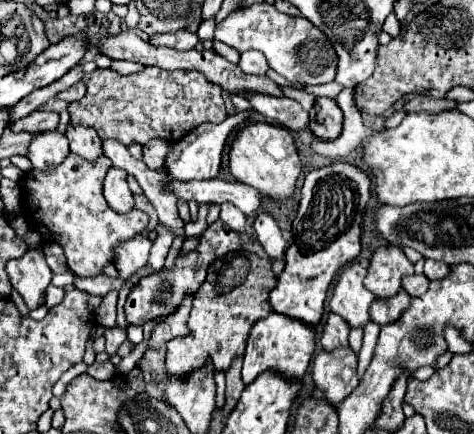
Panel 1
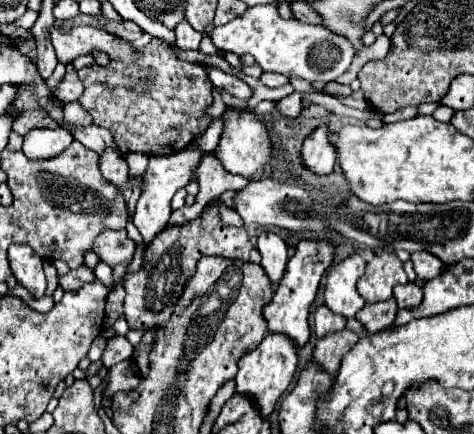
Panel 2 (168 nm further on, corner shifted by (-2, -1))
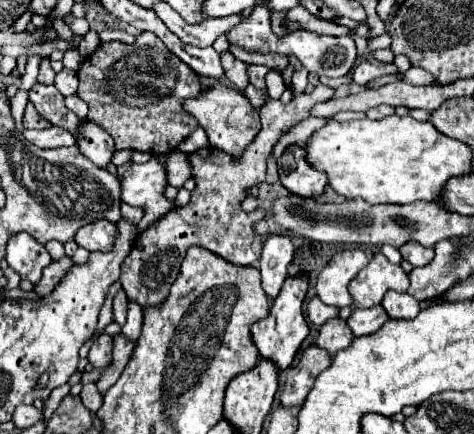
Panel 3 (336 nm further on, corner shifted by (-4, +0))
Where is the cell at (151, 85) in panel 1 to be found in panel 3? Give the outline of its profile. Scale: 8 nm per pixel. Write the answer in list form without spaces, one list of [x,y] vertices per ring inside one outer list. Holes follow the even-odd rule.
[[[141,32],[135,44],[101,44],[99,50],[85,58],[77,74],[77,96],[89,104],[87,118],[111,134],[117,150],[127,148],[165,156],[197,128],[191,114],[185,114],[183,102],[203,92],[201,76],[189,70],[175,54],[169,54],[153,32]]]

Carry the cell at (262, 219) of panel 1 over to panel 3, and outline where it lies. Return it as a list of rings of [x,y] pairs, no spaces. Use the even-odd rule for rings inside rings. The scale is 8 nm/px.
[[[269,236],[263,244],[259,270],[261,286],[269,298],[275,298],[287,278],[287,266],[293,260],[293,244],[289,236]]]

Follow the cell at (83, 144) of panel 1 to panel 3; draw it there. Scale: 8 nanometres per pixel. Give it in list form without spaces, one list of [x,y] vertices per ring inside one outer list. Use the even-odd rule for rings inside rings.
[[[67,96],[67,98],[65,98],[65,106],[67,106],[69,110],[73,110],[81,120],[87,118],[89,108],[87,108],[87,104],[85,104],[79,96]]]

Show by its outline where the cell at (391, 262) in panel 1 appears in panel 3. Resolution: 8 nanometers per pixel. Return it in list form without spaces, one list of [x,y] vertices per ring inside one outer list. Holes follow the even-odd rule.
[[[381,252],[351,280],[349,292],[353,294],[353,308],[371,308],[381,302],[387,290],[405,292],[409,278],[401,266],[391,264]]]

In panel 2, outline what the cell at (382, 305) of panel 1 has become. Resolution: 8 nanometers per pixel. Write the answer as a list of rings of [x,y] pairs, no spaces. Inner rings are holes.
[[[387,299],[387,301],[381,301],[381,303],[365,305],[355,315],[355,319],[363,325],[363,329],[367,333],[377,333],[381,329],[391,327],[393,321],[395,321],[395,315],[397,315],[397,303],[395,303],[395,299]]]

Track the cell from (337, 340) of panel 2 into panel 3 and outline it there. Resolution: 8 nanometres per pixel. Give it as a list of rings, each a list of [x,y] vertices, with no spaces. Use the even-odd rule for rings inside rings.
[[[329,320],[321,326],[319,330],[319,336],[317,336],[317,346],[327,350],[329,356],[335,356],[339,350],[345,350],[351,346],[353,342],[353,332],[349,330],[347,322],[345,320]]]

